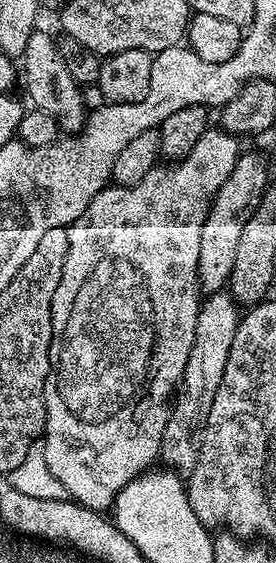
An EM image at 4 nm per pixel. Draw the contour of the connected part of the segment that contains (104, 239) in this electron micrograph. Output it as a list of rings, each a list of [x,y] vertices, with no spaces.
[[[210,127],[195,143],[195,147],[181,160],[174,160],[164,167],[152,169],[143,179],[134,185],[115,185],[101,189],[95,199],[75,219],[69,230],[69,247],[67,259],[63,265],[63,275],[59,279],[59,287],[55,287],[53,296],[53,352],[51,354],[51,376],[45,386],[45,431],[43,444],[47,455],[47,467],[51,467],[51,475],[67,487],[70,498],[79,505],[98,511],[112,510],[119,491],[127,487],[149,465],[161,456],[161,440],[167,427],[167,419],[171,412],[171,398],[181,384],[181,376],[187,367],[187,355],[191,355],[191,343],[195,343],[195,323],[201,310],[203,297],[199,283],[199,241],[203,239],[203,223],[207,219],[212,201],[216,197],[227,177],[231,175],[239,156],[238,138],[226,133],[220,127]]]

